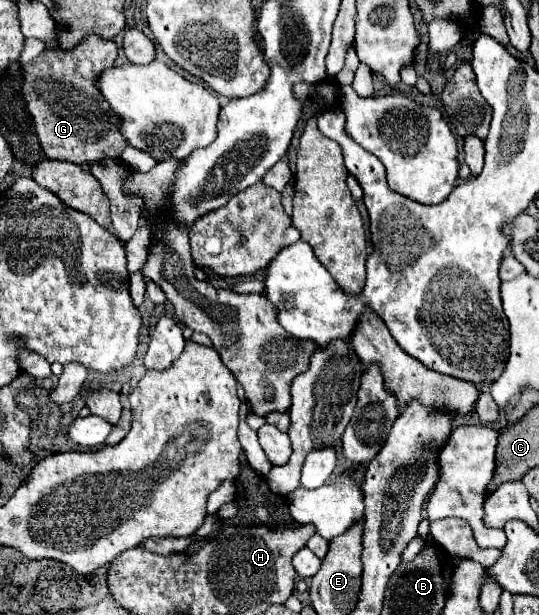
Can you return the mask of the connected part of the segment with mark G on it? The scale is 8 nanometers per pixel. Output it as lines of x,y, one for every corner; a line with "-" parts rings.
92,34
72,50
62,50
58,46
54,50
44,50
36,60
22,64
22,94
46,158
68,160
74,164
98,162
104,156
120,158
128,144
118,132
120,118
110,110
96,88
98,74
110,68
116,56
118,48
112,40

